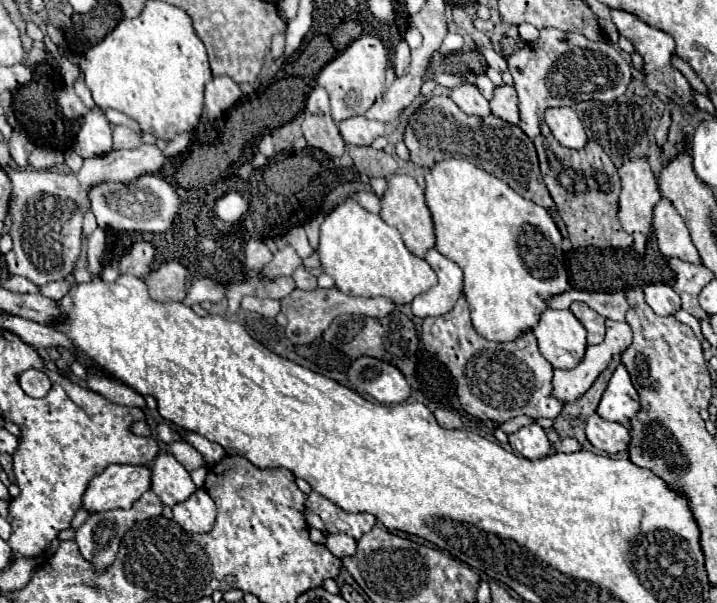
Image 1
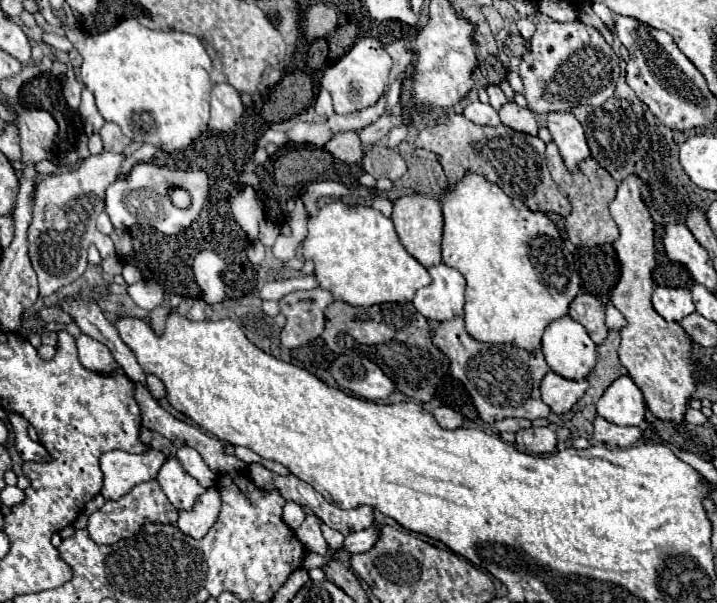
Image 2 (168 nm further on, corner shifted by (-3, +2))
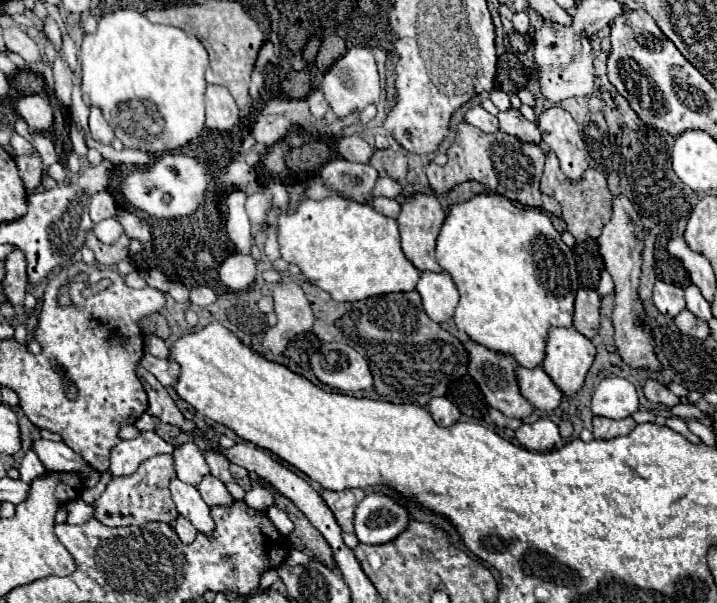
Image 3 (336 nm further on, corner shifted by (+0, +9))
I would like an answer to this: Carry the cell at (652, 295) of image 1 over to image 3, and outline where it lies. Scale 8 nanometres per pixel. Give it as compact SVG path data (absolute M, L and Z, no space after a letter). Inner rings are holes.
M658 280L654 284L654 304L656 308L666 314L666 316L676 316L678 312L682 312L686 308L684 302L684 290L680 286L674 284L666 284L662 280Z

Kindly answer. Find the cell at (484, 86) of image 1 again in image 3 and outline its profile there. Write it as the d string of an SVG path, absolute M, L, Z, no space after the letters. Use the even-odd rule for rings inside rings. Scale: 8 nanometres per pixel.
M492 90L492 92L490 92L490 100L494 102L494 106L496 106L498 110L508 110L508 108L510 108L510 98L508 98L508 94L502 92L502 90Z

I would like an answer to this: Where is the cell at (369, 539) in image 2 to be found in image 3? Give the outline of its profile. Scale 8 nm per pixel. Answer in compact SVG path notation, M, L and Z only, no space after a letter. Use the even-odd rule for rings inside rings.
M370 492L354 512L356 536L362 544L384 544L394 540L408 524L406 508L398 506L390 496Z

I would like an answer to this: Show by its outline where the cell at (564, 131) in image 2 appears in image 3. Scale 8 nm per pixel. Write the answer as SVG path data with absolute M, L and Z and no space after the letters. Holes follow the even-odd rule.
M552 106L540 114L538 128L542 132L542 140L558 156L562 172L570 180L578 182L582 172L588 168L588 160L586 144L574 118L564 108Z

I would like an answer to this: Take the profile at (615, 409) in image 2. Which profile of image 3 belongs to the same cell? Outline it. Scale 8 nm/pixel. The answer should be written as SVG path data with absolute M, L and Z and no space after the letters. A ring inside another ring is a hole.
M604 378L594 396L592 396L592 412L596 416L622 420L632 416L638 410L638 394L632 382L626 378Z

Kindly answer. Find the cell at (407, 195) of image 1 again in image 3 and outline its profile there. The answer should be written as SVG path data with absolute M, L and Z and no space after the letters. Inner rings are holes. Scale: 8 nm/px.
M412 194L400 210L398 216L398 226L400 226L400 236L402 236L402 250L406 254L406 258L420 270L430 270L430 272L440 272L442 268L436 264L434 258L434 240L440 232L440 226L446 218L444 208L440 206L440 202L434 196L426 196L426 194Z

